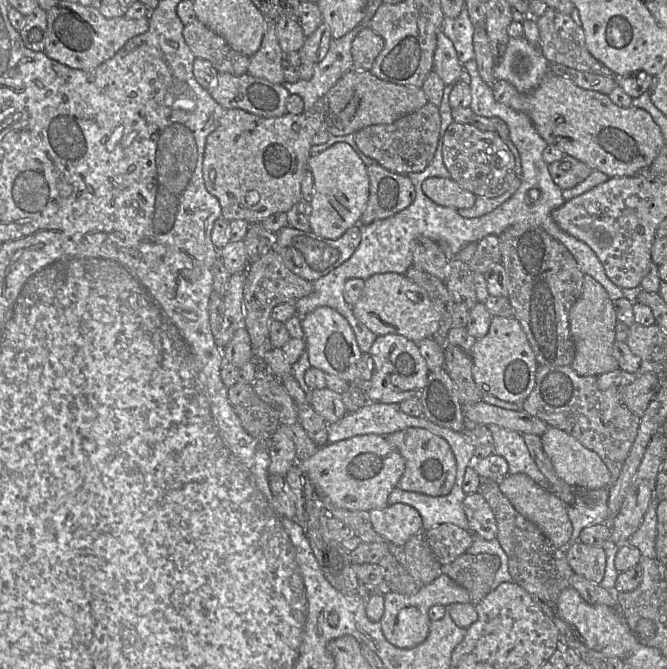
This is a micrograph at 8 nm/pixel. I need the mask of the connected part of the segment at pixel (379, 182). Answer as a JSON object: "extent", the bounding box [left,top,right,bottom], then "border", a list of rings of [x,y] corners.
{"extent":[359,164,415,224],"border":[[[380,164],[368,166],[367,174],[369,197],[359,224],[391,217],[414,201],[415,188],[406,175],[391,172]]]}

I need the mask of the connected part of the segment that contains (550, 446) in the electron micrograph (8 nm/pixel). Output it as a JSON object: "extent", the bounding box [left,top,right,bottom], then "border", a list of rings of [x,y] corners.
{"extent":[540,427,611,490],"border":[[[549,427],[540,438],[557,475],[574,489],[593,490],[608,488],[611,485],[610,472],[599,455],[585,448],[563,430]]]}

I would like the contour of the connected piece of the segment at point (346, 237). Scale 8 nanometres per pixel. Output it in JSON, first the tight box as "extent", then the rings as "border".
{"extent":[273,226,361,281],"border":[[[286,226],[273,236],[273,248],[281,256],[285,266],[299,277],[315,281],[347,261],[361,241],[359,226],[349,228],[340,238],[330,240],[310,231]]]}

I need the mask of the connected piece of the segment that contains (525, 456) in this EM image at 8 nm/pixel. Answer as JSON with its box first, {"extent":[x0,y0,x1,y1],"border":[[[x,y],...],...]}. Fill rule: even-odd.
{"extent":[486,424,551,491],"border":[[[489,424],[486,427],[492,435],[493,454],[507,461],[508,473],[525,474],[539,486],[550,491],[551,483],[532,459],[522,434],[495,424]]]}

